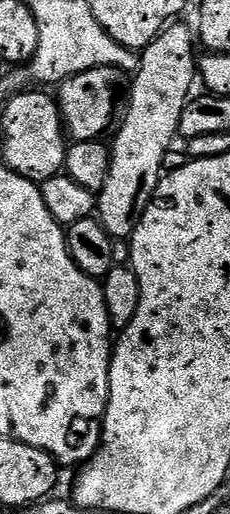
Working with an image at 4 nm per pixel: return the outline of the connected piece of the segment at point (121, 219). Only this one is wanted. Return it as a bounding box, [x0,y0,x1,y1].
[99,22,199,241]

